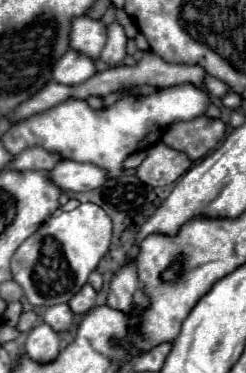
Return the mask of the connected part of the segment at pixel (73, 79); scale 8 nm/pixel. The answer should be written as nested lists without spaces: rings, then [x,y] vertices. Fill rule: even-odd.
[[[68,50],[62,58],[56,60],[56,66],[52,68],[52,80],[68,86],[82,84],[94,74],[96,74],[94,60],[76,50]]]

